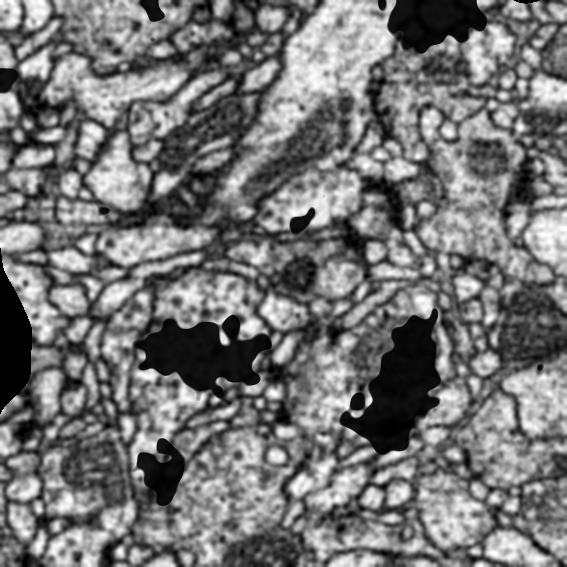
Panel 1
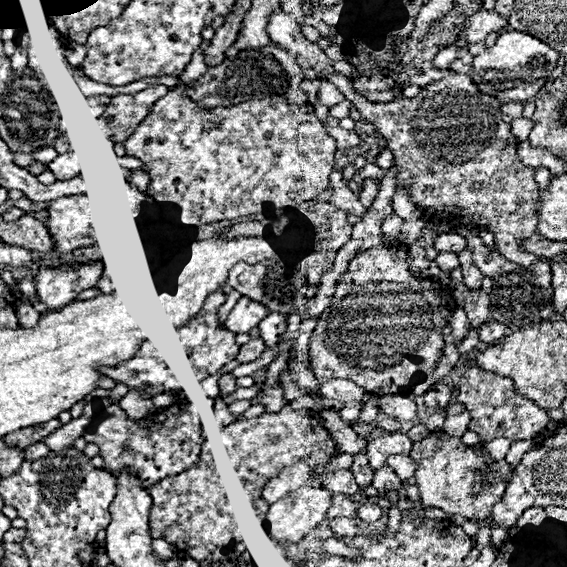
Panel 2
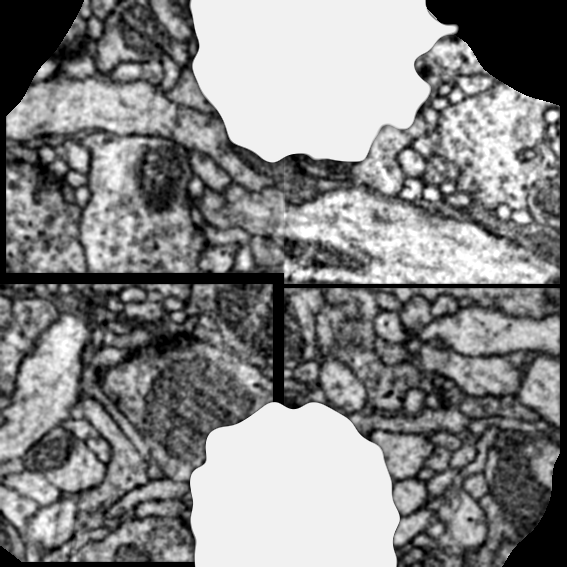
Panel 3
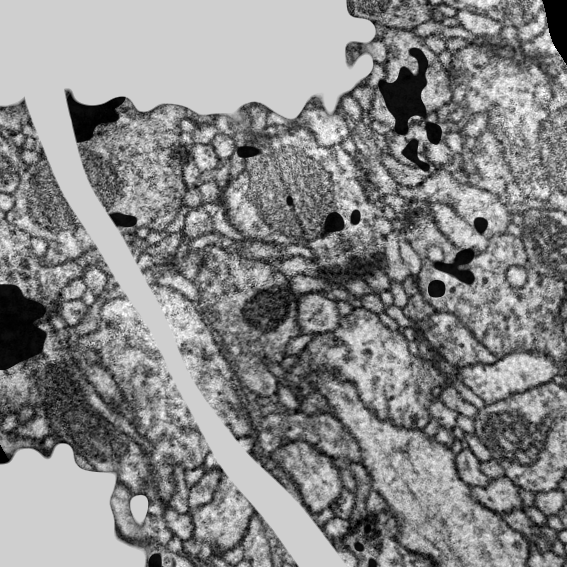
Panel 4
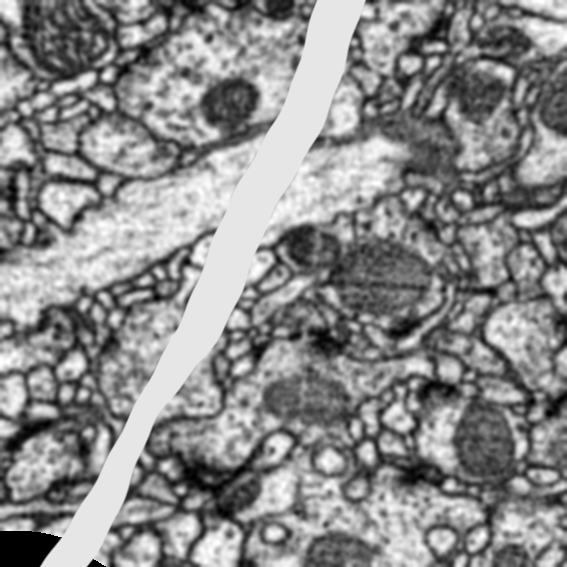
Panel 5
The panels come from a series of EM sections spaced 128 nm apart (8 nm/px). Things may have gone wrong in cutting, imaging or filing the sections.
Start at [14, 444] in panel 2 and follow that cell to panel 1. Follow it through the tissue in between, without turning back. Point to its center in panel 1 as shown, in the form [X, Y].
[73, 401]

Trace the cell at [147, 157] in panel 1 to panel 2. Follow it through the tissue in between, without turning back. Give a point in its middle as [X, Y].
[69, 166]

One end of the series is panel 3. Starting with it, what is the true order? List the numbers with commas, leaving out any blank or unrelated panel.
3, 5, 2, 4, 1

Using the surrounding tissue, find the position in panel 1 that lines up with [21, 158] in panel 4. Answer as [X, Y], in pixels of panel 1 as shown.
[535, 143]

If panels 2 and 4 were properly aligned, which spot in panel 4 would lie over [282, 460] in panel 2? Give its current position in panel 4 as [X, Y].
[452, 241]

